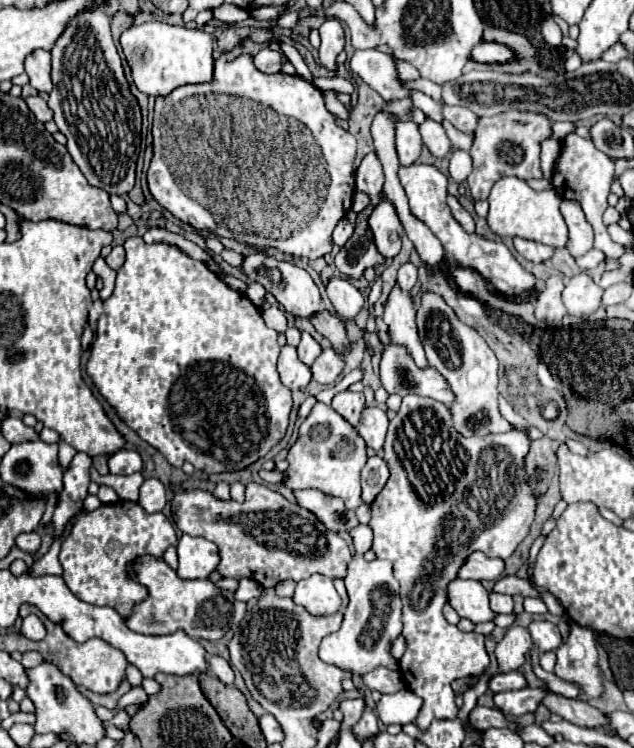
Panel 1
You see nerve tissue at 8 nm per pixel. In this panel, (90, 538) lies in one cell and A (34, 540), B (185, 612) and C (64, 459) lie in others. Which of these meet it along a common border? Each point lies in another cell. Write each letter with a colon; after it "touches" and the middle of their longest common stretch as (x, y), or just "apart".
A: apart
B: touches (138, 582)
C: apart

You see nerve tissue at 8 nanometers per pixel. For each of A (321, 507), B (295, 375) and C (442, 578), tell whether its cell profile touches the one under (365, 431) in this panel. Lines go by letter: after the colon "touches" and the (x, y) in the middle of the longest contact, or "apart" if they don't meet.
A: apart
B: apart
C: touches (385, 436)

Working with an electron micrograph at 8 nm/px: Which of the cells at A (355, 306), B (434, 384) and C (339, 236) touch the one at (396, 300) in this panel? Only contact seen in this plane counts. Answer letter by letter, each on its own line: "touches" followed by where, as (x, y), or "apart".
A: apart
B: touches (406, 350)
C: apart

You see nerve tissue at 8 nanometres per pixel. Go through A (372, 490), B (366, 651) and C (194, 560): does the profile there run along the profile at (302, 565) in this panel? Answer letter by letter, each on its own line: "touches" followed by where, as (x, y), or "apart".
A: apart
B: touches (346, 567)
C: touches (208, 540)

